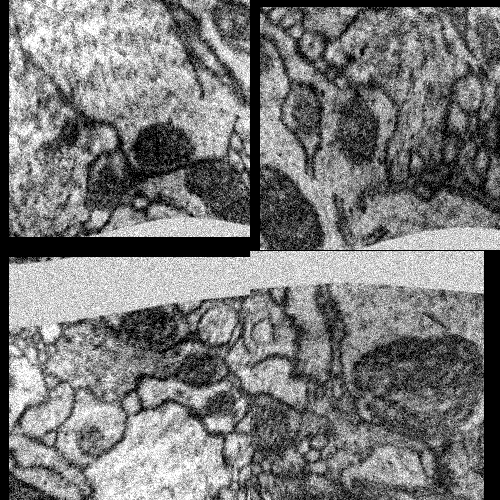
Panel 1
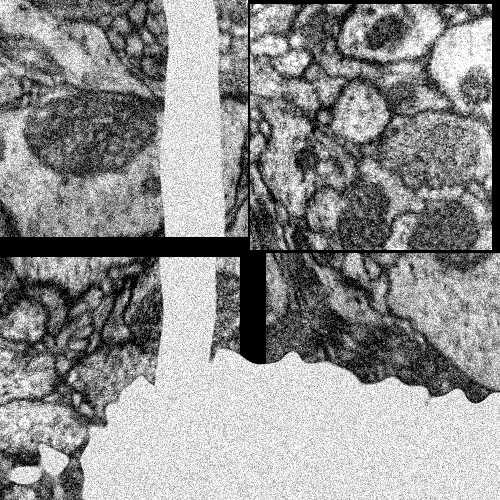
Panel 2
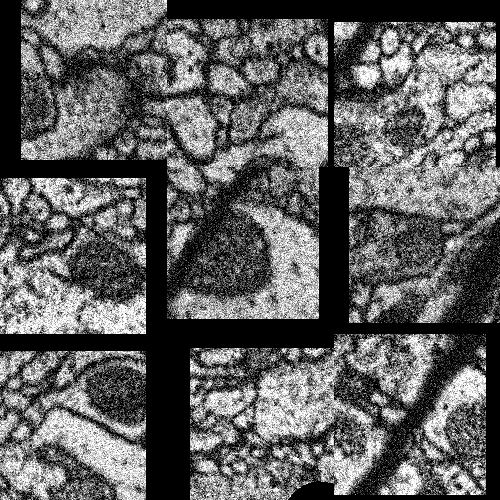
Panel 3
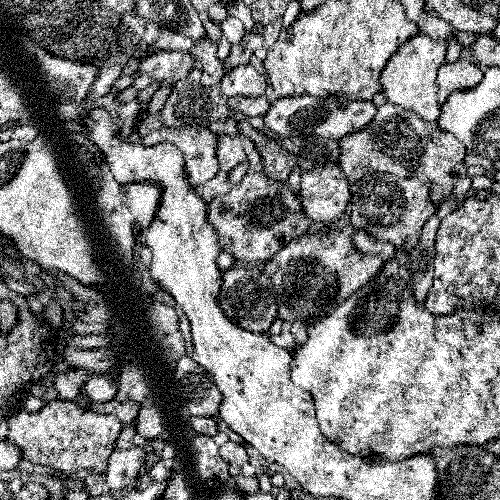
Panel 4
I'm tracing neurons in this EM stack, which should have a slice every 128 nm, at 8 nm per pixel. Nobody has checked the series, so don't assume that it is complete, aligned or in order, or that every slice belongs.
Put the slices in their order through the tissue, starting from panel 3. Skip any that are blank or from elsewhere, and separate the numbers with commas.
3, 2, 4, 1

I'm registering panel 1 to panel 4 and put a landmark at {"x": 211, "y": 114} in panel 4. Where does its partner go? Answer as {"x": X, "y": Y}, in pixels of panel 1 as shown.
{"x": 255, "y": 413}

